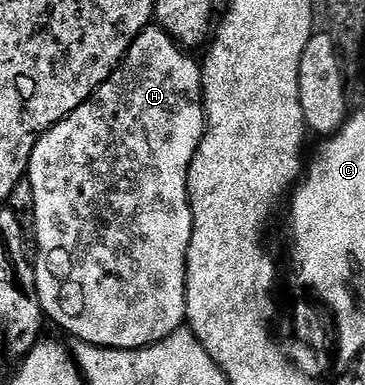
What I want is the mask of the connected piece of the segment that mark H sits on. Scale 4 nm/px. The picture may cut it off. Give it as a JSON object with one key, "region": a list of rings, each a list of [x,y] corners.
{"region":[[[149,26],[136,40],[131,44],[127,56],[119,64],[119,69],[100,86],[91,99],[86,100],[81,106],[77,106],[77,110],[73,110],[60,124],[54,124],[45,135],[39,137],[37,146],[31,155],[31,161],[27,167],[26,179],[31,181],[33,186],[33,202],[35,203],[35,219],[33,227],[35,227],[35,244],[39,247],[39,253],[34,253],[33,263],[35,266],[35,281],[37,282],[37,294],[39,301],[43,307],[44,317],[48,321],[51,320],[59,328],[64,328],[71,336],[76,336],[76,341],[85,344],[98,344],[100,348],[147,348],[151,344],[156,344],[164,340],[169,334],[173,334],[181,327],[184,327],[187,318],[187,251],[189,250],[189,242],[193,234],[193,214],[191,213],[191,199],[187,193],[187,179],[189,178],[189,166],[193,162],[193,154],[197,154],[197,150],[203,141],[203,131],[207,129],[207,113],[203,110],[203,73],[194,55],[188,54],[184,49],[176,44],[175,39],[163,31],[158,26]]]}

